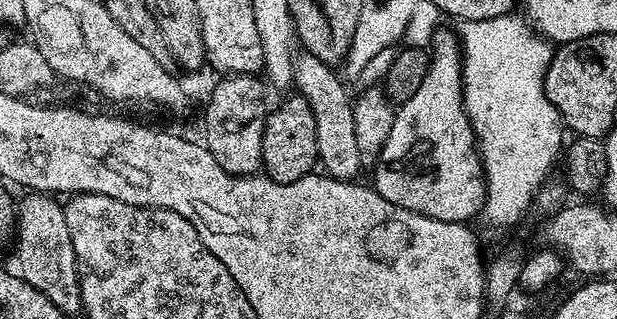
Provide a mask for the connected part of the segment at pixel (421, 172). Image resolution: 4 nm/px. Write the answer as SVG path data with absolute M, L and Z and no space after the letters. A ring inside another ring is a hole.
M441 31L434 37L427 77L423 77L419 93L400 104L393 116L385 148L377 154L375 163L377 168L373 171L371 186L395 205L410 207L421 215L452 223L472 220L472 215L484 208L485 170L481 168L481 156L477 154L473 126L469 124L469 117L465 112L465 97L461 94L461 49L454 32L452 35L449 31Z

